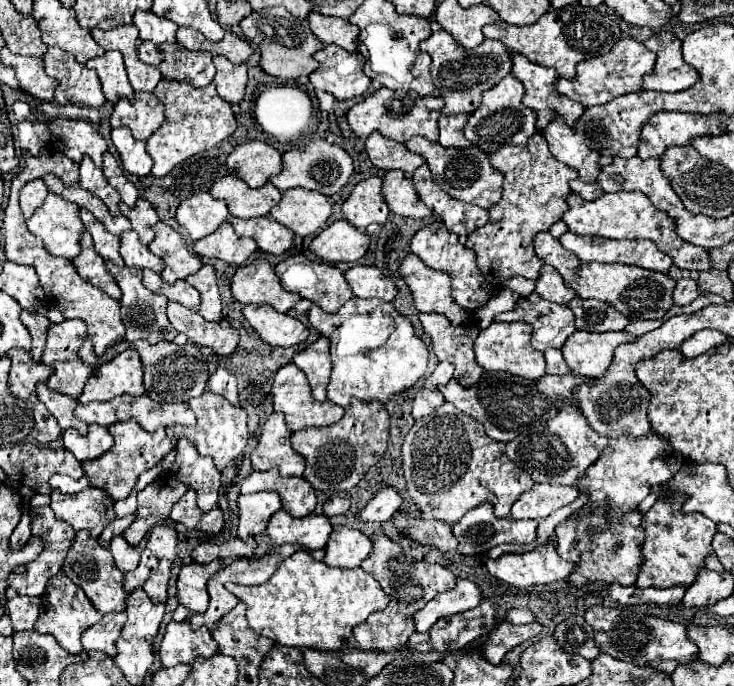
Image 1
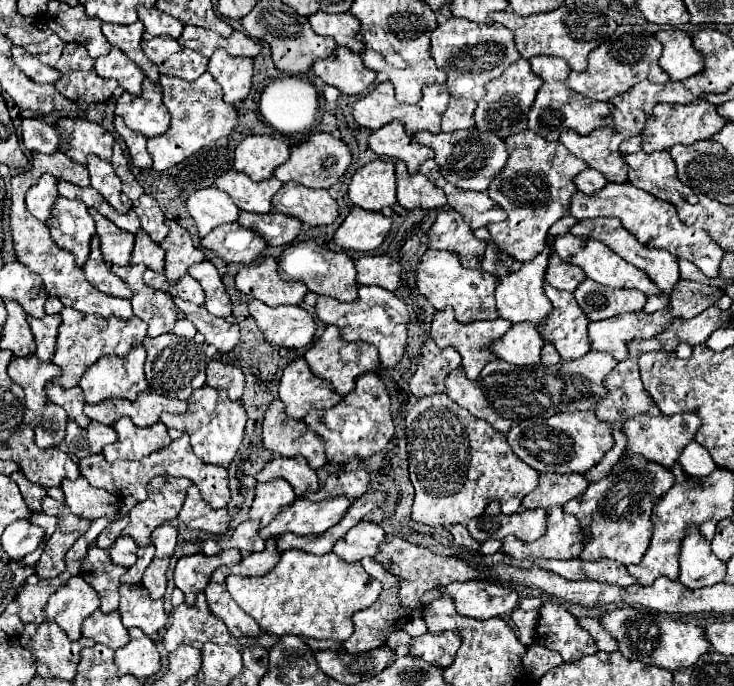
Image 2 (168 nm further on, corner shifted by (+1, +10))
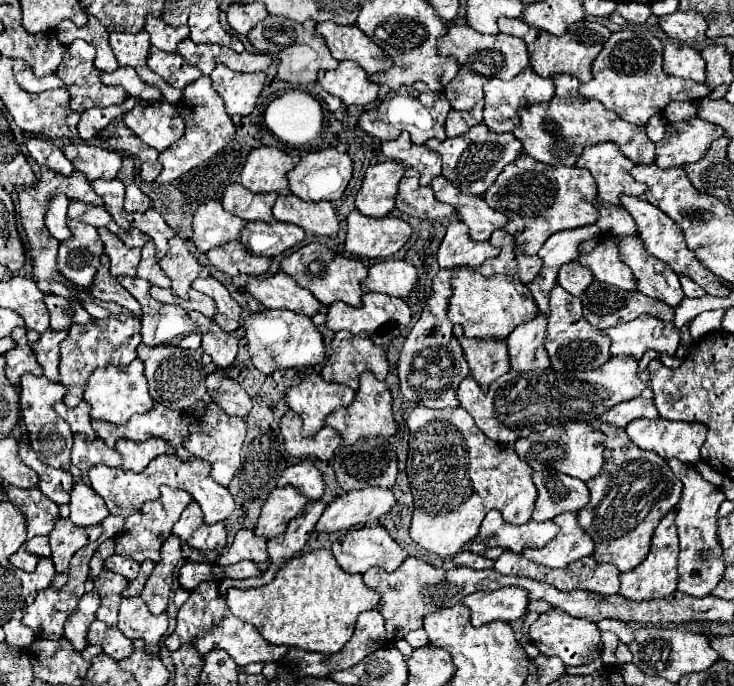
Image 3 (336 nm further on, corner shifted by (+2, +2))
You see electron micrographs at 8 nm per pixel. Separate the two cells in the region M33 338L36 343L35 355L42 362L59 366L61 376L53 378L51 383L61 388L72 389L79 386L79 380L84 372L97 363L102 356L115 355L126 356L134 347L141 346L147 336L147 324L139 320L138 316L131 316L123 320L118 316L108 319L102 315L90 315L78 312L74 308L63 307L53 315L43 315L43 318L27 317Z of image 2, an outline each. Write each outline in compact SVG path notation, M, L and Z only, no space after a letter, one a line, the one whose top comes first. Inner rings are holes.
M63 307L59 313L62 315L62 325L57 336L57 349L51 361L59 366L61 376L53 378L51 383L61 388L72 389L74 386L79 386L79 380L84 372L97 363L98 359L102 359L102 356L124 357L134 347L141 346L147 336L147 324L135 315L127 320L118 316L106 319L105 316L84 314L70 307Z
M43 315L43 318L27 317L33 338L36 343L35 355L42 362L50 363L57 349L57 336L62 325L62 315Z

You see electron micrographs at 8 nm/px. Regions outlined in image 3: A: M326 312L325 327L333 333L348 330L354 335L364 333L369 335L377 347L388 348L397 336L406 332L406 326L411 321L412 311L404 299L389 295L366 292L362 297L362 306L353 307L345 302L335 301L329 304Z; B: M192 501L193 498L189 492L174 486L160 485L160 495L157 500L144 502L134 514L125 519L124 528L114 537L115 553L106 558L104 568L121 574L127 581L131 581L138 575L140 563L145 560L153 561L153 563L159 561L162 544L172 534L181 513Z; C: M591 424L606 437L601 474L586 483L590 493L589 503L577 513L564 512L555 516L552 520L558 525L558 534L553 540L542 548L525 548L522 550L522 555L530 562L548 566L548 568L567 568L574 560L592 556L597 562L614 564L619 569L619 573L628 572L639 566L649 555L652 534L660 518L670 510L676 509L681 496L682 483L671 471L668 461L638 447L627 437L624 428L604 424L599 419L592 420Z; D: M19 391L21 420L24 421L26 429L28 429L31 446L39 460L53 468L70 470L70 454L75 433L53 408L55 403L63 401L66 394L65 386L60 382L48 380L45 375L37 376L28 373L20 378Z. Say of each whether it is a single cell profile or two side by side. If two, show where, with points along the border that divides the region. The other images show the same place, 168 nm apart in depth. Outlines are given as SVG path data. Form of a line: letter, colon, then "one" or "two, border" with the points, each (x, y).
A: one
B: two, border (115, 553), (130, 555), (139, 563)
C: two, border (577, 513), (576, 522), (592, 540), (592, 555)
D: one

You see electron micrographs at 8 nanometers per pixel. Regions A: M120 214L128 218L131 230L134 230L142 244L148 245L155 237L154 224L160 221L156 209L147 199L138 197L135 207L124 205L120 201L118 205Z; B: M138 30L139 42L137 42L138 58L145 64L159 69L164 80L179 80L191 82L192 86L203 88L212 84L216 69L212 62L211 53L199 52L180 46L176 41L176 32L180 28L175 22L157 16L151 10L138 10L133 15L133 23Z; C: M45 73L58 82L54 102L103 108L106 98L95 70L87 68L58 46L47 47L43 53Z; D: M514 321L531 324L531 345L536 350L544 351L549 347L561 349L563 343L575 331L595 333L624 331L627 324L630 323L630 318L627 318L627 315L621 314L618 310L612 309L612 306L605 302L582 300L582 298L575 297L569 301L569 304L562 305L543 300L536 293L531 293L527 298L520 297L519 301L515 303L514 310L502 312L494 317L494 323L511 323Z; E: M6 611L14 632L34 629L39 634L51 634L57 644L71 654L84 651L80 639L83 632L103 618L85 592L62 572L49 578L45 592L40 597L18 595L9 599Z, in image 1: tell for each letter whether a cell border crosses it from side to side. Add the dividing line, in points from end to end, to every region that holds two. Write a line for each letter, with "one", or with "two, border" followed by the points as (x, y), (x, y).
A: one
B: two, border (139, 41), (149, 40), (155, 43), (175, 41)
C: one
D: two, border (566, 304), (574, 316), (574, 326), (577, 330)
E: two, border (40, 597), (41, 603), (38, 609), (38, 616), (34, 622), (34, 628)

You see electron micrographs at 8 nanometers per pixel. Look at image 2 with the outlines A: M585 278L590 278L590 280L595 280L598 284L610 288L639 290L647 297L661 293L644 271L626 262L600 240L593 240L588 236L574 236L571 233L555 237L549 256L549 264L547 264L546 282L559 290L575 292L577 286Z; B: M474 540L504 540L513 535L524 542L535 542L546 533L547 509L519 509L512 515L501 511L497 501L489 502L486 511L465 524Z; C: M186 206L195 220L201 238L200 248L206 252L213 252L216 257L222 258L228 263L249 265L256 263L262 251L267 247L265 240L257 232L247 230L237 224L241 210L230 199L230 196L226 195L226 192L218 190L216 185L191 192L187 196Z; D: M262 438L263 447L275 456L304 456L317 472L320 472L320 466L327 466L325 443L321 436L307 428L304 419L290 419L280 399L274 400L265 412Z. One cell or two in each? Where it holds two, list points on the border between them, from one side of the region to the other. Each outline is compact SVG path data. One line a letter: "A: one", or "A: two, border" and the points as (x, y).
A: two, border (552, 250), (565, 261), (577, 265), (586, 277)
B: one
C: two, border (236, 222), (231, 221), (217, 225), (201, 239)
D: one

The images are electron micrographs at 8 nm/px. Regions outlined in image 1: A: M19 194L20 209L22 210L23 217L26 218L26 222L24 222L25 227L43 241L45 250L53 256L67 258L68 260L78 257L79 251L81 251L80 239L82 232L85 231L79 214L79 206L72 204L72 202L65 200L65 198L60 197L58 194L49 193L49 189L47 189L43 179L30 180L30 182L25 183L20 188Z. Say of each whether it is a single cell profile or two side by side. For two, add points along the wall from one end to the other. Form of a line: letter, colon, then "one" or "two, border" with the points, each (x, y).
A: two, border (50, 193), (38, 206), (26, 219)

